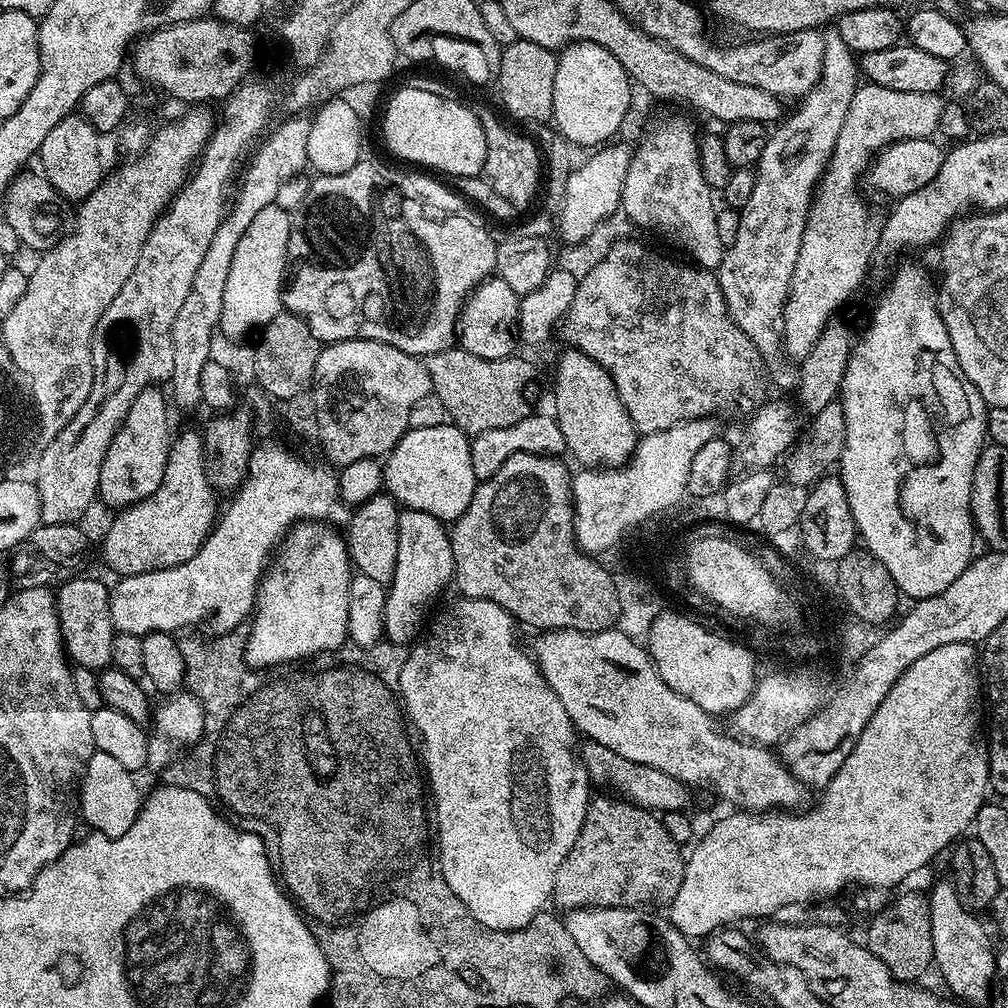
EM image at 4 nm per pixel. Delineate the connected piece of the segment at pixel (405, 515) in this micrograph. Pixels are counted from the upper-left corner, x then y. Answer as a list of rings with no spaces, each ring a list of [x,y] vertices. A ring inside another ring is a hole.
[[[409,509],[400,514],[398,526],[398,562],[395,563],[394,578],[387,587],[384,633],[391,643],[407,645],[421,633],[430,602],[447,583],[451,583],[455,568],[451,537],[443,521],[429,512]]]

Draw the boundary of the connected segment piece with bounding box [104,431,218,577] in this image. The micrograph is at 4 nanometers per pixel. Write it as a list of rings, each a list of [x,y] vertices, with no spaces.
[[[199,431],[175,437],[162,486],[150,498],[117,511],[104,536],[104,560],[117,577],[176,568],[194,558],[208,539],[217,519],[216,496],[204,462],[204,442]]]

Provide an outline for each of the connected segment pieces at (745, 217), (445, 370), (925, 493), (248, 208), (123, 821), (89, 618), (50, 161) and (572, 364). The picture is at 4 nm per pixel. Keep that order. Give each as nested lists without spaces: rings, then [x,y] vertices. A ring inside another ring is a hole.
[[[828,30],[823,33],[824,49],[822,50],[822,74],[816,87],[803,97],[804,108],[797,110],[793,116],[785,115],[782,123],[769,135],[766,146],[760,155],[760,161],[754,165],[756,181],[754,190],[746,206],[739,209],[738,238],[727,245],[724,260],[718,269],[720,289],[733,322],[754,342],[760,352],[761,361],[776,360],[784,352],[784,303],[790,294],[790,282],[794,278],[794,266],[798,262],[798,250],[802,246],[802,234],[808,221],[808,208],[834,146],[838,134],[842,134],[842,122],[846,122],[846,110],[858,87],[858,60],[842,42],[839,31]]]
[[[453,346],[427,357],[426,367],[435,399],[440,399],[441,406],[448,411],[447,419],[469,438],[482,434],[485,430],[502,430],[502,426],[514,426],[522,422],[522,418],[533,415],[532,403],[536,400],[536,368],[530,361],[523,360],[520,354],[487,360],[478,358],[478,354],[470,354],[464,348]]]
[[[908,264],[896,272],[896,277],[888,284],[884,297],[876,304],[872,312],[872,321],[864,333],[859,333],[858,339],[852,345],[852,357],[848,360],[844,381],[840,387],[838,402],[846,418],[846,438],[844,449],[840,455],[838,475],[850,502],[850,510],[854,514],[854,522],[863,547],[890,570],[890,578],[894,578],[896,587],[900,589],[909,601],[925,600],[931,596],[942,594],[962,570],[974,559],[972,552],[972,536],[974,540],[974,525],[972,522],[972,483],[974,482],[974,466],[980,457],[988,440],[988,409],[982,394],[964,376],[962,366],[958,366],[958,358],[954,354],[954,346],[950,346],[950,334],[946,334],[946,322],[940,317],[940,306],[937,293],[934,291],[934,280],[931,280],[916,264]]]
[[[296,114],[291,118],[288,118],[288,121],[286,121],[285,124],[280,125],[272,134],[270,132],[267,135],[267,138],[263,143],[255,149],[254,155],[251,157],[251,160],[253,159],[252,162],[249,166],[247,163],[246,169],[243,171],[242,180],[244,176],[244,182],[240,186],[240,193],[237,194],[236,201],[234,201],[234,196],[230,207],[224,213],[224,217],[218,226],[218,230],[214,230],[214,239],[210,241],[210,246],[206,250],[206,255],[202,257],[202,263],[198,265],[198,270],[194,273],[194,282],[190,286],[190,294],[186,294],[186,302],[182,302],[182,306],[174,318],[174,326],[172,327],[174,370],[172,371],[172,379],[170,381],[170,387],[172,387],[170,396],[174,401],[175,407],[176,404],[180,408],[201,407],[202,401],[200,399],[199,386],[201,385],[202,368],[206,365],[206,362],[213,359],[214,356],[214,352],[212,352],[212,335],[217,335],[220,327],[220,319],[222,318],[222,297],[226,295],[226,278],[230,278],[230,262],[234,262],[234,250],[238,250],[238,238],[242,238],[242,234],[246,234],[246,229],[249,228],[250,222],[259,214],[259,212],[273,207],[273,205],[279,201],[276,199],[279,198],[280,191],[284,188],[284,183],[286,183],[287,180],[294,179],[303,168],[307,169],[309,167],[309,123],[310,120],[307,115]]]
[[[95,751],[88,760],[84,778],[78,789],[78,812],[89,824],[92,832],[101,832],[103,836],[121,836],[134,826],[136,816],[140,813],[142,792],[136,785],[137,777],[121,766],[110,754]]]
[[[77,575],[59,585],[55,593],[56,613],[60,633],[64,638],[64,651],[67,652],[69,661],[75,667],[88,668],[91,672],[99,673],[111,665],[117,630],[110,618],[109,585],[84,575]]]
[[[73,114],[62,118],[46,139],[42,142],[38,153],[39,167],[42,174],[54,186],[54,190],[60,193],[69,202],[79,202],[86,199],[89,194],[105,179],[104,164],[100,161],[101,133],[96,131],[94,125],[79,114]]]
[[[568,348],[560,356],[560,361],[556,364],[556,409],[554,415],[558,426],[562,430],[565,449],[577,460],[578,465],[585,469],[608,469],[617,468],[627,464],[638,443],[638,433],[636,423],[630,418],[618,390],[614,386],[614,378],[606,369],[594,362],[586,354],[582,354],[576,348]]]

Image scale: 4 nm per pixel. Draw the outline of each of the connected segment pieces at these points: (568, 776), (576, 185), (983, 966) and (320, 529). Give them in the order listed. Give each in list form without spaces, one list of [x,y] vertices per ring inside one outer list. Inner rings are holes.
[[[456,598],[453,604],[446,605],[436,617],[431,617],[426,631],[411,645],[400,679],[400,696],[404,699],[404,710],[415,715],[428,740],[428,763],[431,764],[432,780],[435,780],[440,805],[440,817],[435,820],[434,828],[435,831],[436,828],[440,831],[438,859],[446,878],[446,886],[454,890],[456,897],[466,906],[471,919],[482,922],[490,930],[503,932],[513,932],[526,926],[547,905],[544,903],[553,899],[552,891],[558,866],[562,866],[562,858],[570,854],[570,846],[574,846],[582,830],[590,799],[588,771],[575,750],[578,733],[572,725],[570,714],[566,714],[566,706],[558,702],[558,694],[550,690],[550,682],[546,682],[546,678],[540,673],[535,659],[525,649],[525,653],[520,649],[520,644],[516,641],[516,628],[518,629],[517,621],[502,606],[489,600]]]
[[[609,143],[593,151],[584,163],[573,167],[569,180],[566,182],[566,192],[558,209],[558,234],[560,232],[565,245],[582,242],[594,230],[594,226],[610,219],[620,208],[622,186],[626,182],[632,152],[626,145],[616,143]]]
[[[951,879],[940,880],[932,889],[927,889],[930,906],[930,938],[934,938],[935,971],[940,971],[944,984],[957,1001],[969,1000],[972,1004],[984,1004],[992,979],[996,976],[996,956],[988,945],[988,932],[975,911],[969,910],[962,902]]]
[[[324,522],[297,524],[284,537],[274,559],[267,565],[260,578],[254,615],[248,629],[248,644],[244,647],[244,659],[251,667],[267,670],[277,664],[307,660],[320,652],[332,652],[348,640],[348,595],[354,569],[348,558],[345,537],[328,526]]]

